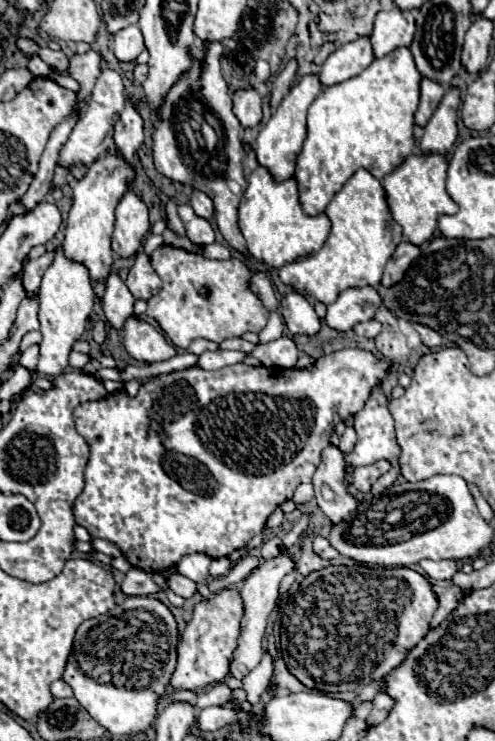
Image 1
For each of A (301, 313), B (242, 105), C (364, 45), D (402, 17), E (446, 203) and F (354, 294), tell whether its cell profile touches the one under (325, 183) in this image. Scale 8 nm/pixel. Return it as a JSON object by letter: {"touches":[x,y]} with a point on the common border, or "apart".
{"A":"apart","B":"apart","C":{"touches":[351,76]},"D":{"touches":[393,50]},"E":{"touches":[397,164]},"F":"apart"}

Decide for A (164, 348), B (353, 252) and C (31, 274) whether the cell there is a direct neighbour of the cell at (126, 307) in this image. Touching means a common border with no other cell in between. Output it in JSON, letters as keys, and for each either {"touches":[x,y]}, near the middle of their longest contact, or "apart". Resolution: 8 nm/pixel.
{"A":{"touches":[124,322]},"B":"apart","C":"apart"}

